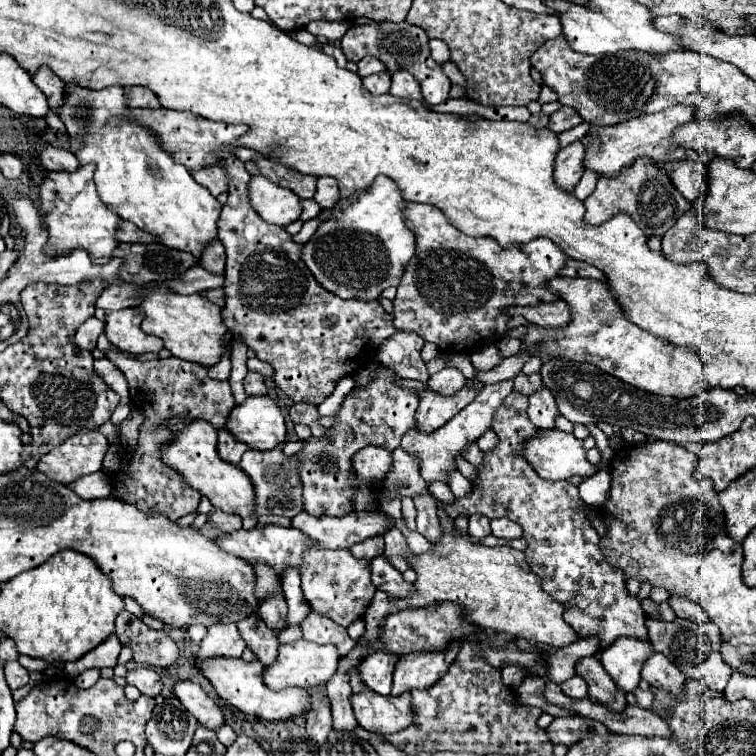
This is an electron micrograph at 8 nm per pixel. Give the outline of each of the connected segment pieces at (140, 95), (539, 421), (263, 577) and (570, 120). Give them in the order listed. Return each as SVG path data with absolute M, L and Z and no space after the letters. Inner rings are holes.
M134 86L132 88L132 96L130 96L130 104L132 108L158 108L160 102L158 102L158 96L150 90L150 88L144 88L144 86Z
M540 388L534 394L530 394L530 406L528 406L528 418L538 428L554 428L554 418L558 414L558 406L554 396L548 388Z
M256 564L254 570L256 570L256 578L258 578L258 582L256 582L256 596L260 600L266 598L268 592L280 588L280 578L278 578L278 574L274 574L274 570L270 570L270 566Z
M562 106L562 108L556 110L554 114L550 114L548 126L550 126L550 130L554 130L556 134L560 134L560 132L566 132L566 130L574 128L574 126L580 124L580 122L582 122L582 118L578 116L578 112L574 112L574 108Z

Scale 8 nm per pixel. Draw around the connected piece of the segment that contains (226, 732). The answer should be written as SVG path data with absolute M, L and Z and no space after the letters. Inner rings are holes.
M222 724L222 726L216 730L216 738L218 738L224 746L230 746L230 744L236 740L236 732L232 730L230 724Z

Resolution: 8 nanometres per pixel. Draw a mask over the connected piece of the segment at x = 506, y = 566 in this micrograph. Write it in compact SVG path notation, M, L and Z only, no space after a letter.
M458 516L454 520L454 532L442 532L440 540L432 542L428 552L408 552L406 562L416 572L414 596L392 600L387 593L377 590L366 610L366 632L356 642L372 644L374 640L378 640L378 628L380 624L384 624L384 618L388 614L446 600L462 606L464 620L484 630L506 632L514 638L522 636L536 646L562 648L578 640L578 634L562 618L564 606L542 590L540 578L532 574L528 562L524 560L524 554L508 546L488 548L482 544L474 544L468 536L464 516Z

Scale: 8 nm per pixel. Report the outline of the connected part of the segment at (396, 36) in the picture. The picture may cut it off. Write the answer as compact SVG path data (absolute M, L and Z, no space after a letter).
M378 22L378 24L370 24L370 26L350 26L342 38L342 52L346 54L346 58L350 62L360 62L364 56L370 54L370 56L380 58L388 66L390 72L394 72L396 68L406 68L420 84L422 98L428 104L442 104L448 100L448 92L450 92L452 82L442 72L438 62L434 62L434 58L430 58L426 32L414 24Z

